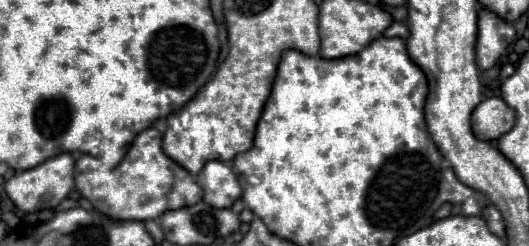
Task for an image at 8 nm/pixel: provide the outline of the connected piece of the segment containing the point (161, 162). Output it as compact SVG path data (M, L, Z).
M147 128L147 130L139 132L139 136L135 138L135 142L131 144L129 152L125 154L123 162L119 166L115 166L113 170L109 170L107 166L103 166L99 162L99 158L83 154L77 160L77 166L75 166L75 188L101 214L107 214L107 216L111 216L115 220L139 220L139 222L145 222L145 220L159 218L167 210L175 210L175 208L185 208L185 206L197 204L203 198L203 190L197 186L197 182L191 178L191 174L185 168L181 168L169 156L165 156L161 144L163 144L163 134L157 128Z

